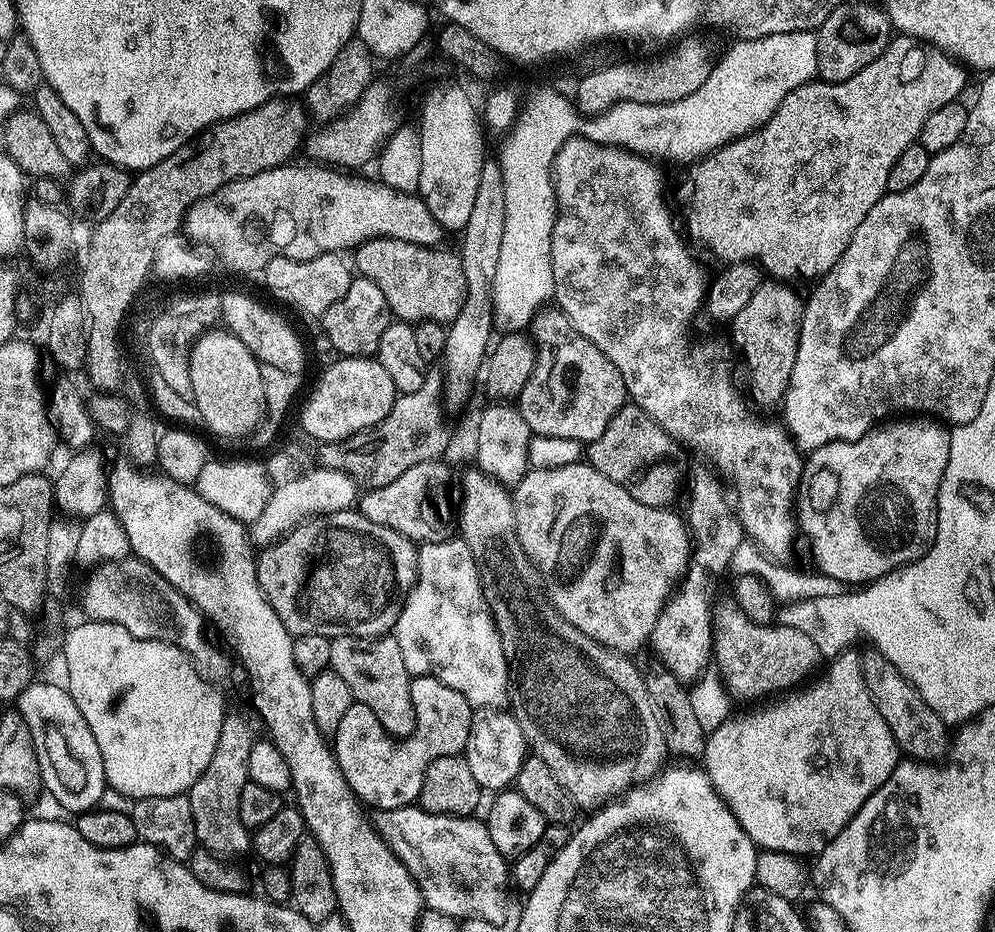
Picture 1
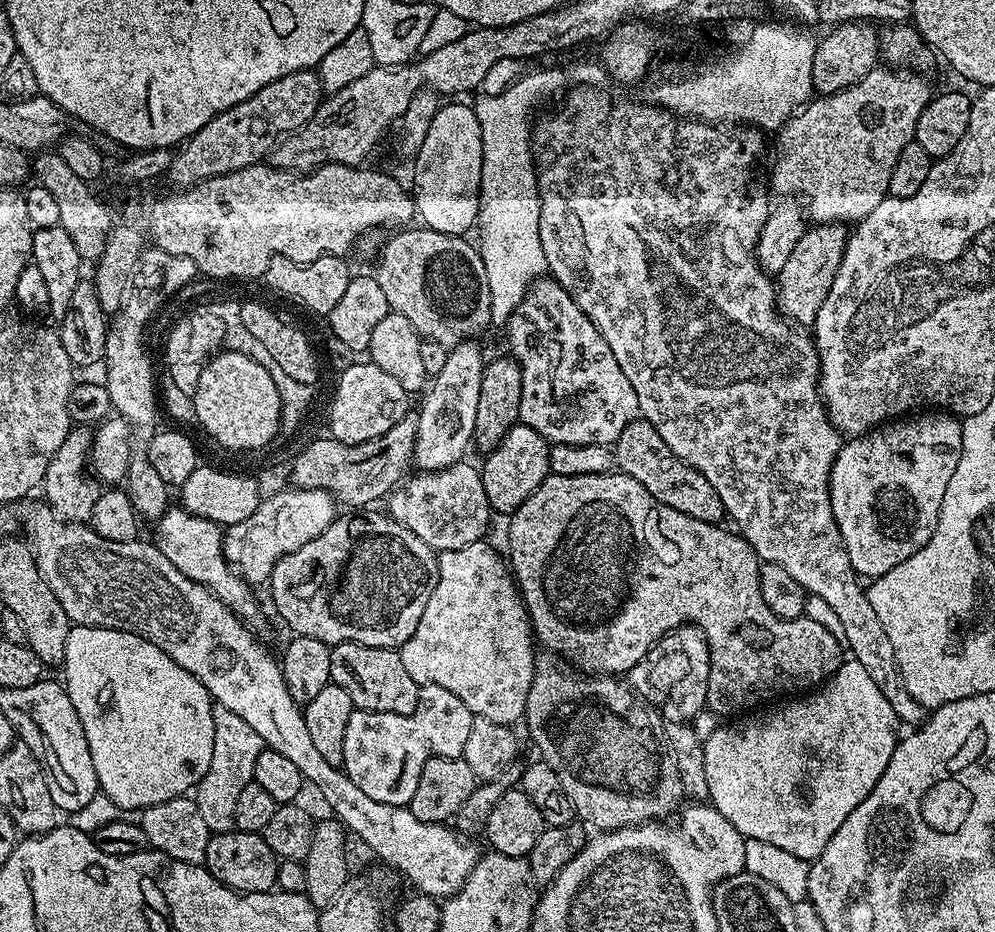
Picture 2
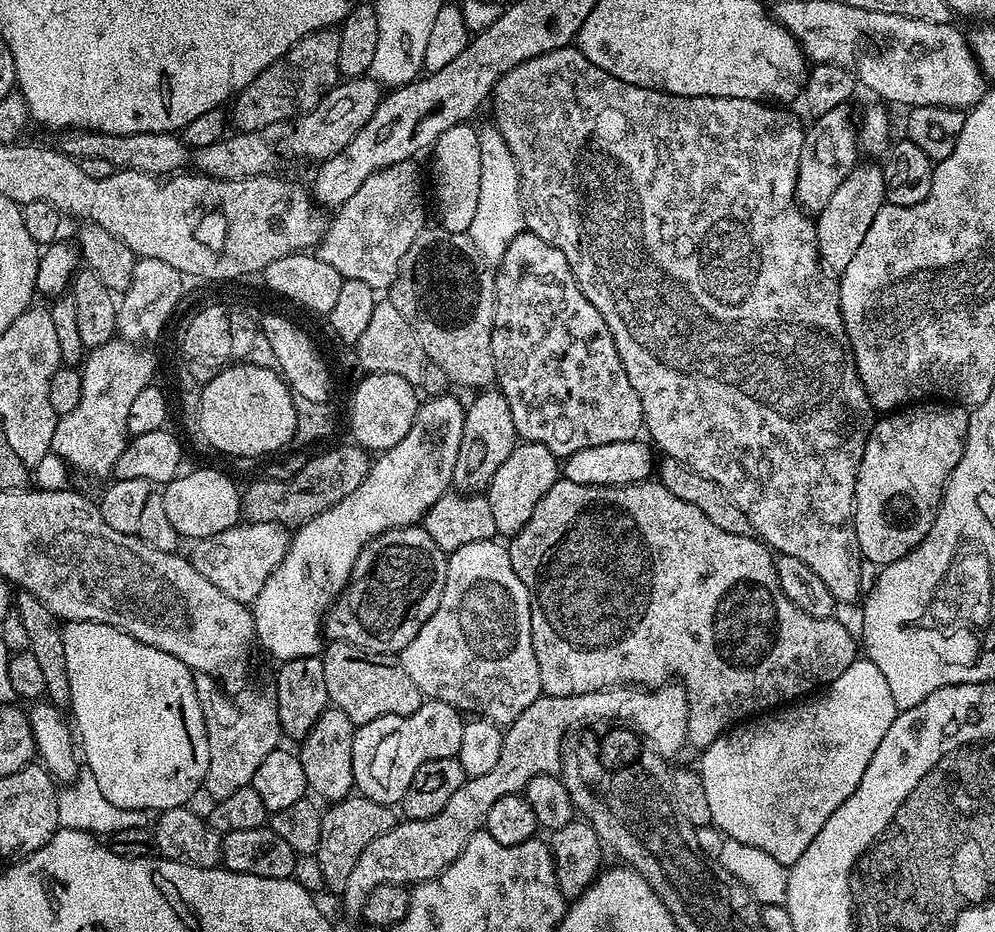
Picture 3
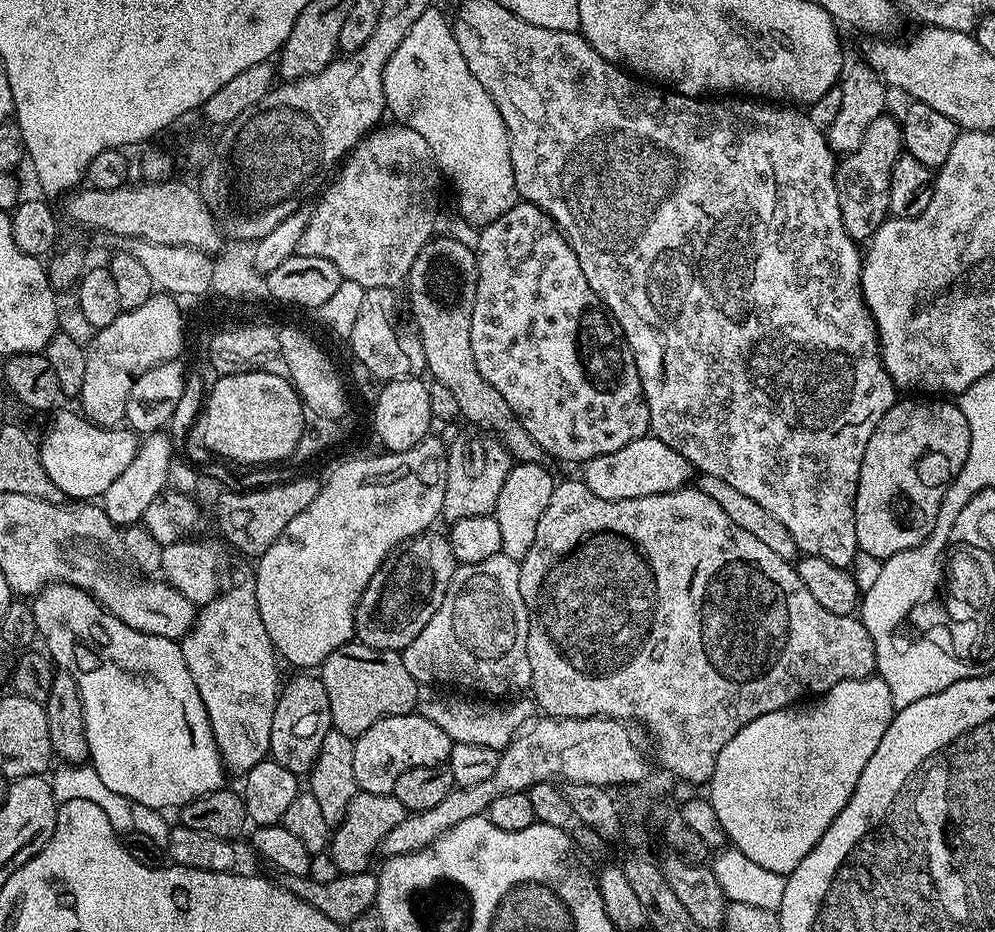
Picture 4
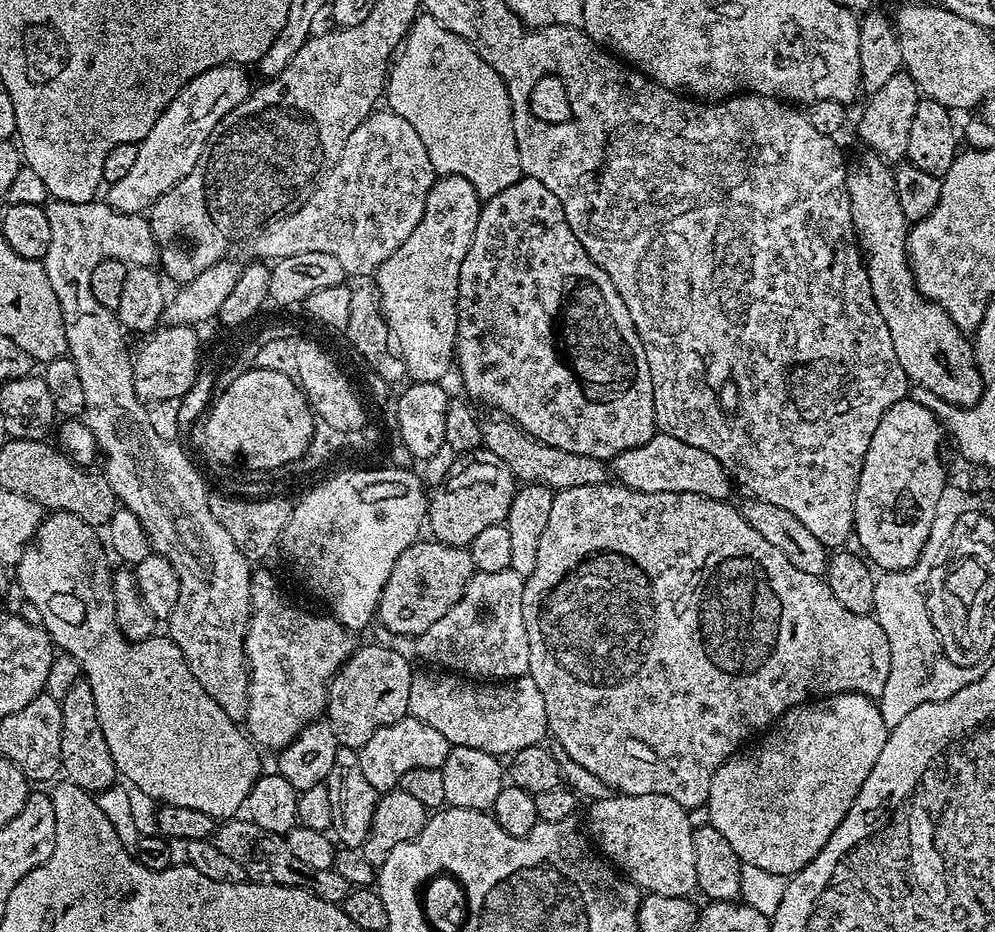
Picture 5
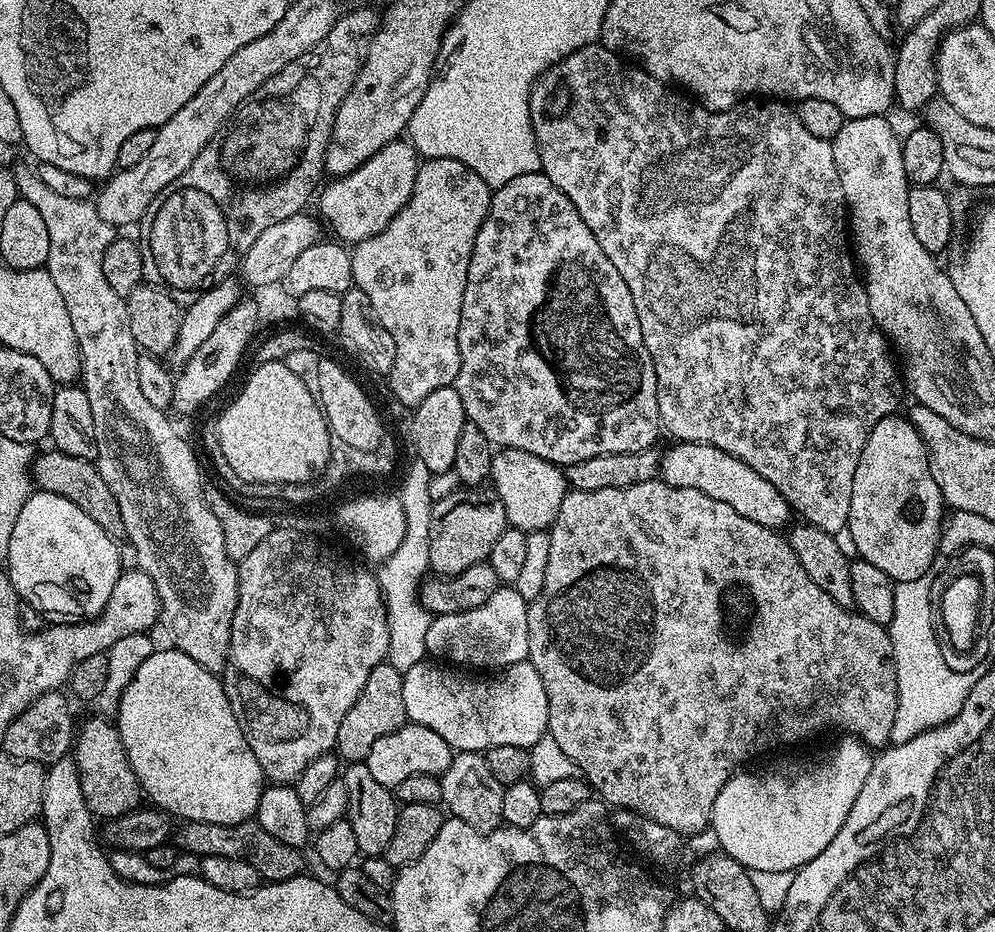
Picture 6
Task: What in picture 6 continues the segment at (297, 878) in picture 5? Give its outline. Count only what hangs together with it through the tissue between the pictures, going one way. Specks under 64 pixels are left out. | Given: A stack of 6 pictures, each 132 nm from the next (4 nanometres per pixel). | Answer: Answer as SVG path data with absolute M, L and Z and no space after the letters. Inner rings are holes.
M255 819L243 820L241 824L219 824L218 822L181 823L175 829L174 840L183 851L201 858L217 856L218 858L238 858L242 862L250 862L254 870L258 870L261 881L275 882L289 880L301 875L304 868L304 852L294 846L286 846L286 842L278 842Z

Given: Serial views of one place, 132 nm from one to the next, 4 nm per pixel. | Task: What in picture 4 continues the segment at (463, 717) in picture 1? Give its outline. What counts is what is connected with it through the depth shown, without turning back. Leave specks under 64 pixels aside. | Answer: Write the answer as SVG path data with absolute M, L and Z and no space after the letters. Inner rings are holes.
M387 716L369 726L354 740L354 778L361 792L389 795L401 774L414 766L434 766L447 761L454 741L425 716Z

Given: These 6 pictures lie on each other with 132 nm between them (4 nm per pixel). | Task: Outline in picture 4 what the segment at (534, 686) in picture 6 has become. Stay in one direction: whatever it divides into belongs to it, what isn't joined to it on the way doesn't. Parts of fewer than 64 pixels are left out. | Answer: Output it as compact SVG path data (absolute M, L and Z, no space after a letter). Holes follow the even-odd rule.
M421 684L416 689L416 708L419 715L434 722L434 726L438 726L438 730L446 730L448 737L457 744L477 744L497 750L507 748L510 741L534 716L531 703L528 705L524 700L518 701L517 704L508 703L512 702L493 702L488 698L473 698L468 694L441 690L430 684Z

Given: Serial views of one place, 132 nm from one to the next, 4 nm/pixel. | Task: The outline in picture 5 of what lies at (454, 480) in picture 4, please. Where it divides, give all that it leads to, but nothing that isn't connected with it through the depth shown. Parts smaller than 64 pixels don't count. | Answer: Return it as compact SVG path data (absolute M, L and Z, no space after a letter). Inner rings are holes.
M482 446L475 452L457 455L456 464L440 485L431 489L428 497L427 527L441 544L467 548L489 526L507 521L510 502L516 497L518 481L510 466Z

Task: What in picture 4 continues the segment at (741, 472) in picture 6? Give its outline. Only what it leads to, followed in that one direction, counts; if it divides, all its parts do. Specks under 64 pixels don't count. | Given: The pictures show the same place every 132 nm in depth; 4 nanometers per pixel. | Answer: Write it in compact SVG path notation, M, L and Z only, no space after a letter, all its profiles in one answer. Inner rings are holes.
M646 435L622 446L622 450L610 450L610 454L602 454L598 458L587 461L583 465L582 479L584 485L598 498L607 500L629 500L630 498L646 498L650 494L666 494L676 492L685 487L694 476L692 463L678 450L666 446L666 442L657 436Z

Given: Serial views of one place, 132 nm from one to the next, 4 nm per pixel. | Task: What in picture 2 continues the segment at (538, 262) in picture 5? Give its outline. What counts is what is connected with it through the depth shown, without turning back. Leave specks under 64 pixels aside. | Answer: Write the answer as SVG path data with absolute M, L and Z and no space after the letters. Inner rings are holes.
M537 278L528 285L526 294L508 319L508 348L516 365L522 372L522 402L520 403L519 423L530 426L530 430L538 430L542 438L553 444L587 444L615 445L618 434L630 426L630 422L640 416L638 394L634 394L634 386L630 386L626 374L622 374L622 366L614 359L610 346L606 346L606 338L598 334L598 330L586 314L566 294L561 284L551 278Z

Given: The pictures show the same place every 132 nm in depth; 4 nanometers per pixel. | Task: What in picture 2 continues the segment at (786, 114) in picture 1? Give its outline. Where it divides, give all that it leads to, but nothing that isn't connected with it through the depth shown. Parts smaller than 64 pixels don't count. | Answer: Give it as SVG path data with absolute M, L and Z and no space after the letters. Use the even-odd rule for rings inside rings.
M877 66L872 69L870 74L866 74L866 78L862 78L862 82L858 82L854 86L850 86L841 92L835 92L830 96L820 96L813 98L793 114L785 124L778 129L780 136L776 140L776 157L772 160L772 188L776 192L784 192L780 194L796 194L792 192L801 192L804 195L803 203L806 205L806 216L809 221L816 224L830 224L833 222L859 222L867 218L870 210L874 210L874 206L878 206L878 202L882 202L888 196L888 187L890 186L890 174L894 171L894 162L898 162L898 154L902 154L902 146L913 143L916 135L916 127L918 126L918 114L922 114L922 110L926 110L926 106L932 100L934 89L924 81L923 75L917 74L911 70L893 70L888 66Z

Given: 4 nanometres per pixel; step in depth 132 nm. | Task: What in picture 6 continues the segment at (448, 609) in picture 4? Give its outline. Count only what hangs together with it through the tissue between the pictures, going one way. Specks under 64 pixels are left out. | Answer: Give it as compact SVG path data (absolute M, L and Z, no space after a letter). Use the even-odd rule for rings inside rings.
M501 586L474 610L436 616L426 633L427 655L472 670L503 670L512 664L523 664L528 660L530 646L528 605L516 587Z

